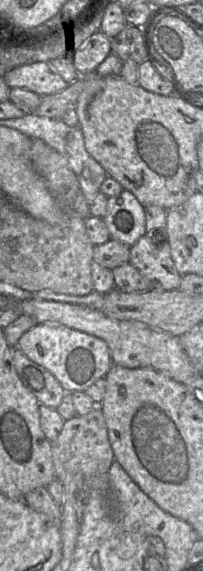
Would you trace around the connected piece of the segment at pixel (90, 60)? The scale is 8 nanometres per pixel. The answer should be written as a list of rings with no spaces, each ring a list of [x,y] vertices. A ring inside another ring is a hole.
[[[101,31],[91,35],[72,53],[72,63],[80,75],[95,72],[111,52],[111,40]]]

